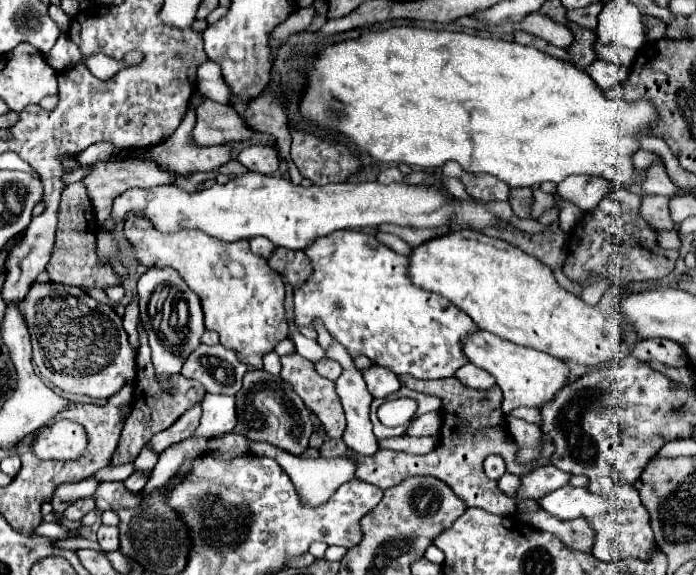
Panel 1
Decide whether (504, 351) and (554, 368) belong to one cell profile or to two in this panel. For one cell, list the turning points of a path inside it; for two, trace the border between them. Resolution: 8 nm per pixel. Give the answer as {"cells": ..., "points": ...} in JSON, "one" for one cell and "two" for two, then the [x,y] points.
{"cells":"one","points":[[516,359]]}

